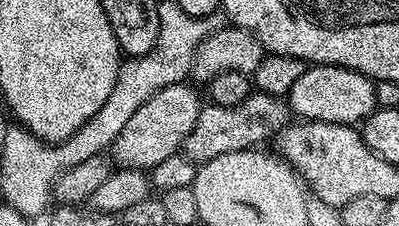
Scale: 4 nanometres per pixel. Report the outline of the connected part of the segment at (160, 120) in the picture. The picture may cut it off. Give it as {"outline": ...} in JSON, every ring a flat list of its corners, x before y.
{"outline":[[190,83,174,84,165,86,129,122,125,122,125,130,115,139,113,145,113,160,116,165,124,168,142,168,150,170,157,166,157,162,165,162,173,153,180,151,189,138,189,130,197,126,197,118,201,101,199,96,190,88]]}

